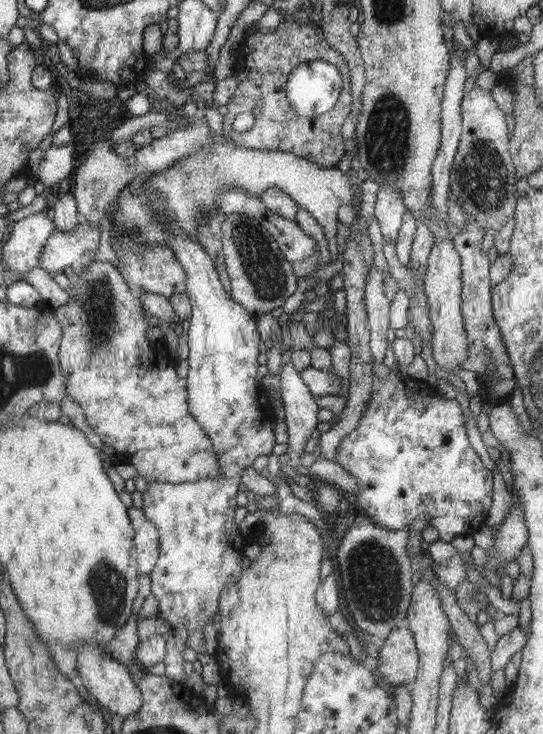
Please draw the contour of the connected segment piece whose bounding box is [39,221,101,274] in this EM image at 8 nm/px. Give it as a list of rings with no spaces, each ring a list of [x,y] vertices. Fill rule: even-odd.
[[[89,223],[81,224],[71,232],[55,231],[49,240],[45,242],[45,250],[42,253],[40,268],[51,274],[63,273],[65,266],[74,266],[80,264],[83,256],[90,251],[97,251],[99,248],[101,232],[99,227],[92,227]]]

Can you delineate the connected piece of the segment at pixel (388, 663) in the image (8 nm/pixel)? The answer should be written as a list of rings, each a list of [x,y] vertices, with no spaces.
[[[405,627],[394,630],[378,650],[376,672],[390,687],[408,685],[417,680],[420,673],[420,652],[413,632]]]

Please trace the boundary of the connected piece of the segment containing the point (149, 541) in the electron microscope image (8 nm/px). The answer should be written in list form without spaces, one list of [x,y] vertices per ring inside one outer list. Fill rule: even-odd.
[[[132,506],[129,513],[135,530],[138,570],[142,574],[150,574],[161,556],[157,528],[146,518],[143,509]]]

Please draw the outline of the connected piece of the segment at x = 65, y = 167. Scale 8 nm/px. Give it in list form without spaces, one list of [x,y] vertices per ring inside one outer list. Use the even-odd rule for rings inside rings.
[[[53,144],[43,153],[40,170],[38,170],[38,181],[41,181],[46,187],[60,183],[72,172],[74,159],[78,159],[78,156],[73,146]]]

